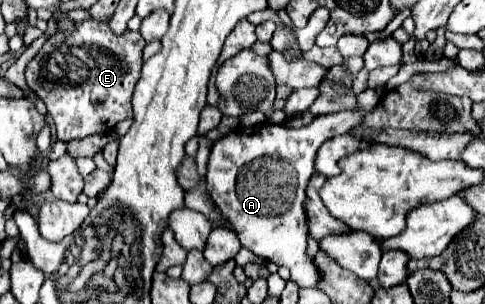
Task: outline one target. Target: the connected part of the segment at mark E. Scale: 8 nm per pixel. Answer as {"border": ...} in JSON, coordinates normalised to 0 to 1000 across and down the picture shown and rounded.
{"border":[[[179,66],[155,79],[155,112],[113,105],[76,184],[56,211],[60,289],[97,336],[97,368],[113,401],[118,461],[142,467],[188,441],[229,434],[249,395],[274,382],[270,316],[295,217],[299,132],[287,105],[237,112],[225,79]]]}

